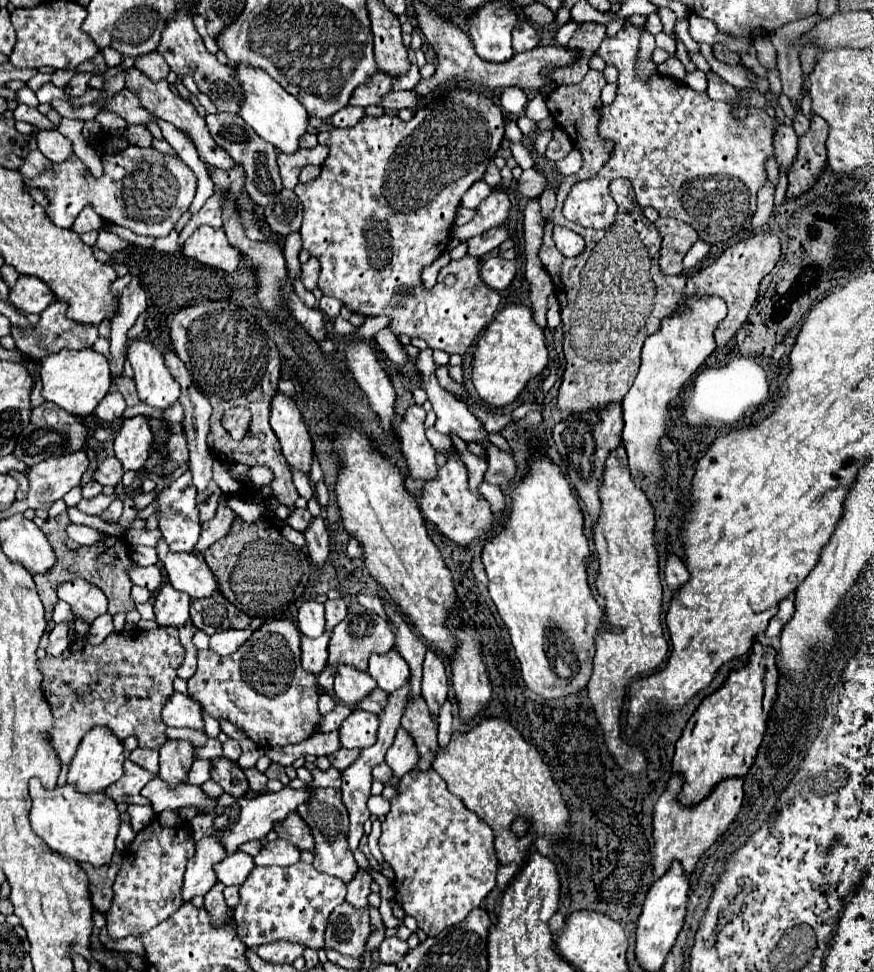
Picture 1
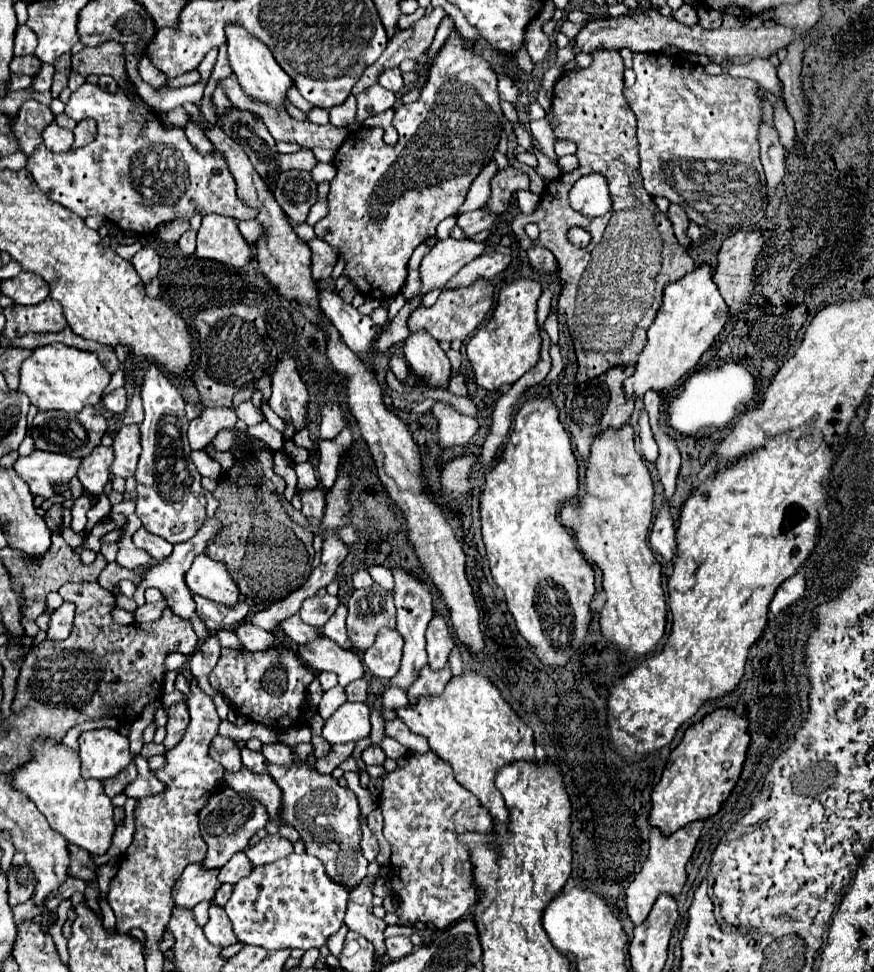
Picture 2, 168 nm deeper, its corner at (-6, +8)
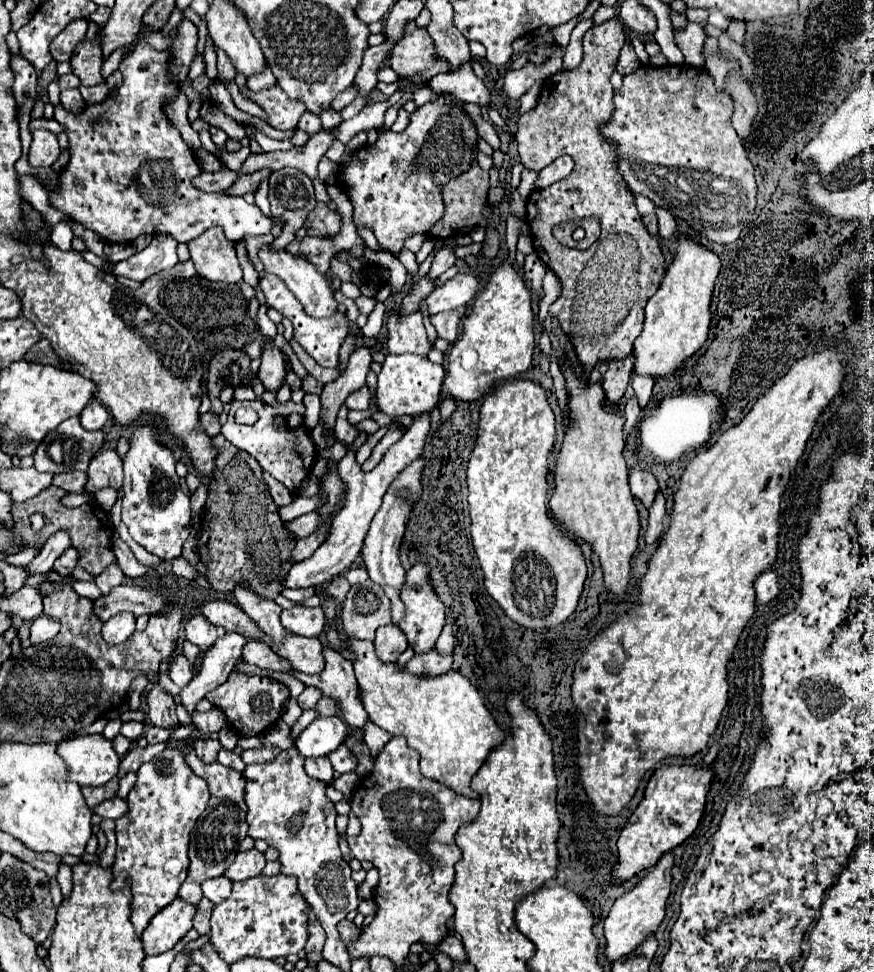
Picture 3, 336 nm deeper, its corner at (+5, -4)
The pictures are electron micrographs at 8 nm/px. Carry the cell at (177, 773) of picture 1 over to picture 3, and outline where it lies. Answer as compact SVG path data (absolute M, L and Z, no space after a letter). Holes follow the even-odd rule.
M157 684L147 694L147 718L153 726L161 726L165 730L173 730L179 726L179 720L175 716L175 702L173 698L163 692Z

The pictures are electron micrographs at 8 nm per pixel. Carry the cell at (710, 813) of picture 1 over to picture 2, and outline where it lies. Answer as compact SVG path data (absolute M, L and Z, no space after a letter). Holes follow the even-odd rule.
M692 822L692 824L676 830L670 836L662 836L658 830L650 832L648 858L646 858L640 874L626 888L626 912L628 912L628 918L632 920L634 926L642 924L648 918L658 894L668 894L668 896L678 896L680 894L680 890L682 890L682 886L686 882L684 866L690 860L694 848L696 848L702 826L704 826L704 822Z

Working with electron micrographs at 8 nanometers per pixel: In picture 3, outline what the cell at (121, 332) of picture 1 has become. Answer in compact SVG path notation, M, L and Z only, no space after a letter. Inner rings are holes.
M165 234L153 236L151 244L145 250L133 254L131 258L123 262L113 264L111 274L125 276L137 282L145 282L153 274L173 268L179 262L175 250L177 250L177 240L173 240L171 236L165 236Z

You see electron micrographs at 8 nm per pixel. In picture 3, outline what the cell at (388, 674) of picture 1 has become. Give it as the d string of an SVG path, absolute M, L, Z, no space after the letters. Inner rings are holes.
M389 624L389 626L383 626L377 630L377 638L375 638L375 652L377 652L377 658L381 662L389 662L389 664L395 664L397 658L405 652L407 648L407 640L405 640L405 634Z

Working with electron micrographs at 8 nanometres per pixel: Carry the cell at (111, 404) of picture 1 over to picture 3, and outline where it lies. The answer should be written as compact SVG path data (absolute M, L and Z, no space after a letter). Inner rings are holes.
M93 398L85 406L85 410L81 412L79 420L81 420L81 426L85 430L101 430L105 426L105 422L109 420L109 410L97 398Z

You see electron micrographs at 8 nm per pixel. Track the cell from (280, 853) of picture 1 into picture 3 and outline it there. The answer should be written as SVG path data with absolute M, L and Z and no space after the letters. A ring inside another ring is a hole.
M257 848L253 850L247 850L247 852L239 852L237 858L233 860L233 864L225 870L225 876L233 882L237 880L247 880L247 878L253 878L257 874L261 874L261 870L265 868L267 860L265 860L265 854L259 852Z

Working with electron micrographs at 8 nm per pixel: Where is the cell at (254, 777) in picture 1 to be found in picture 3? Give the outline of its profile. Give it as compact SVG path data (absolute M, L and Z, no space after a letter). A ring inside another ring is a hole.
M221 750L219 752L219 758L217 758L223 766L227 766L227 768L233 768L233 770L237 770L237 772L243 772L245 770L245 762L235 754L235 752L229 752L229 750Z

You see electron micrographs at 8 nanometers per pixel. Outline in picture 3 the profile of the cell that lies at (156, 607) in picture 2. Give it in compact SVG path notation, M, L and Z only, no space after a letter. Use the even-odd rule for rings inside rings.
M121 612L109 618L103 624L103 638L107 644L121 644L135 632L135 616L133 612Z

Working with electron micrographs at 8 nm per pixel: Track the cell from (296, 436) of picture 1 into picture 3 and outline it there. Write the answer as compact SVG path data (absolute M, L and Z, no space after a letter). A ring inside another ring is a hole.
M271 344L263 352L257 376L263 382L267 392L277 392L285 384L285 362L283 362L281 350L275 344Z

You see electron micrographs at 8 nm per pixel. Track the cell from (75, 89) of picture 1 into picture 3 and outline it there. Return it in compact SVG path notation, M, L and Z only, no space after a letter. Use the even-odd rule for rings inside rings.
M89 24L89 32L87 32L87 40L81 42L73 56L71 56L71 68L73 74L79 76L83 86L97 86L103 84L105 78L101 74L101 66L103 66L103 52L99 42L95 40L95 32L97 32L97 24Z

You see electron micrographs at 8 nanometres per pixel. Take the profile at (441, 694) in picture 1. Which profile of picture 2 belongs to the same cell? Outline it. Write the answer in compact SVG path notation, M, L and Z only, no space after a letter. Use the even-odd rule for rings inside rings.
M440 614L432 616L428 630L426 630L426 642L428 642L430 668L444 668L444 664L448 664L448 654L454 648L454 638L450 634L450 628L444 616Z

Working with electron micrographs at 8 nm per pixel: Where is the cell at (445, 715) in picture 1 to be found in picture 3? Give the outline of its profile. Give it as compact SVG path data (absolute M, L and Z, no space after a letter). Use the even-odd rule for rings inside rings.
M447 624L447 626L443 628L439 640L437 640L437 650L443 652L443 654L447 654L447 656L453 656L453 642L455 642L453 630L451 630L451 626Z

